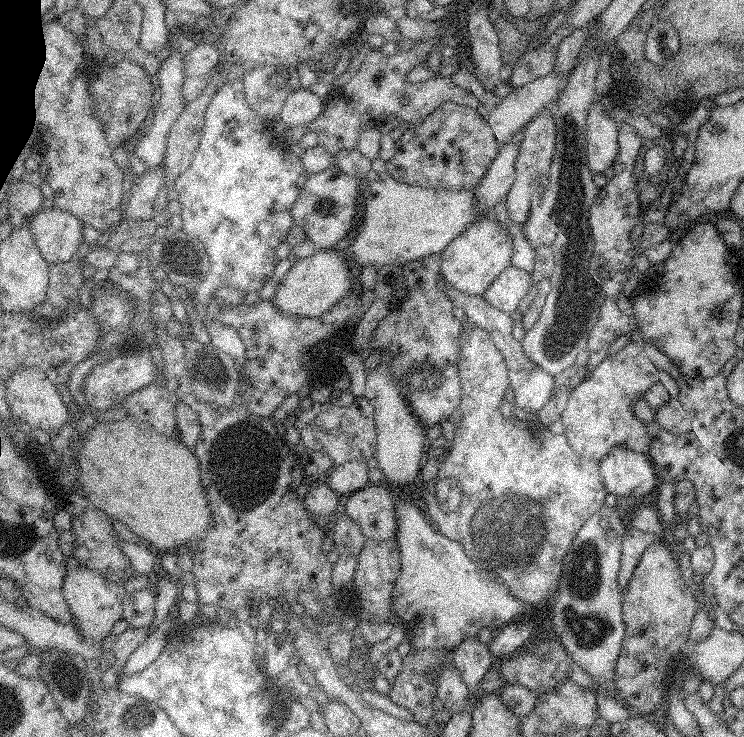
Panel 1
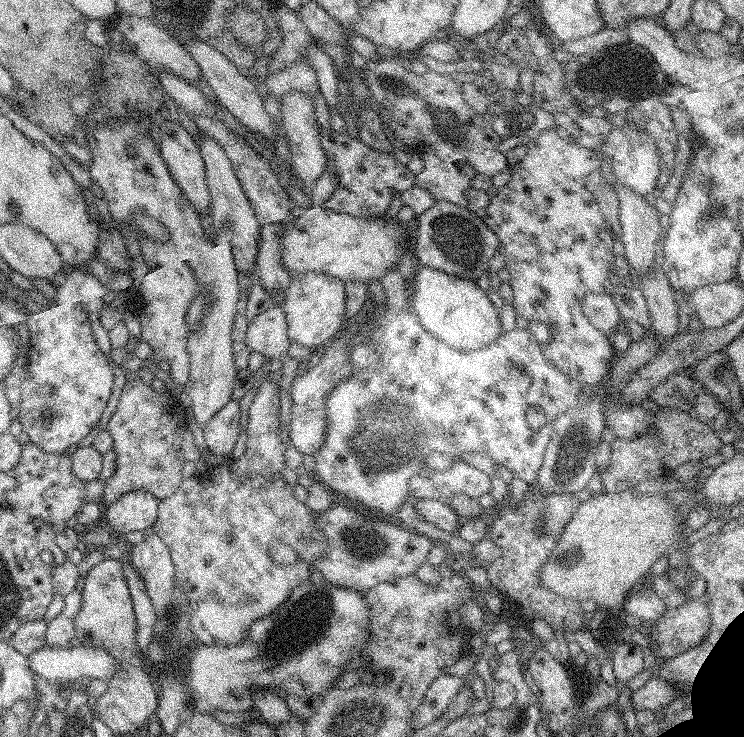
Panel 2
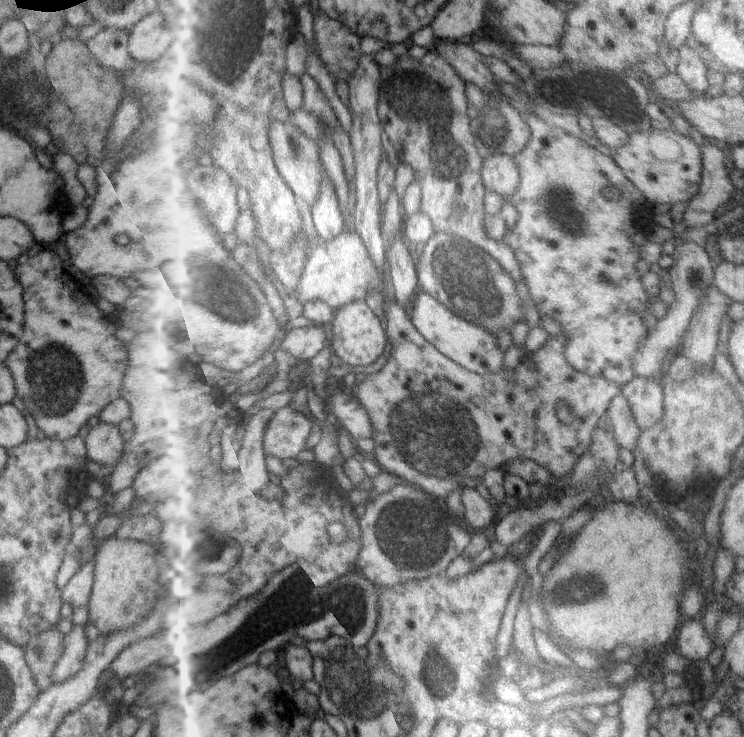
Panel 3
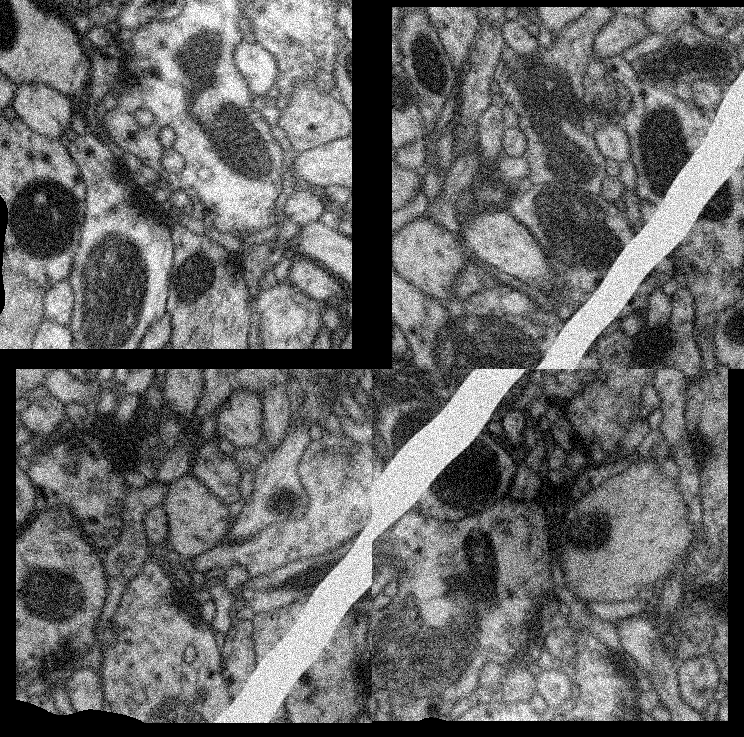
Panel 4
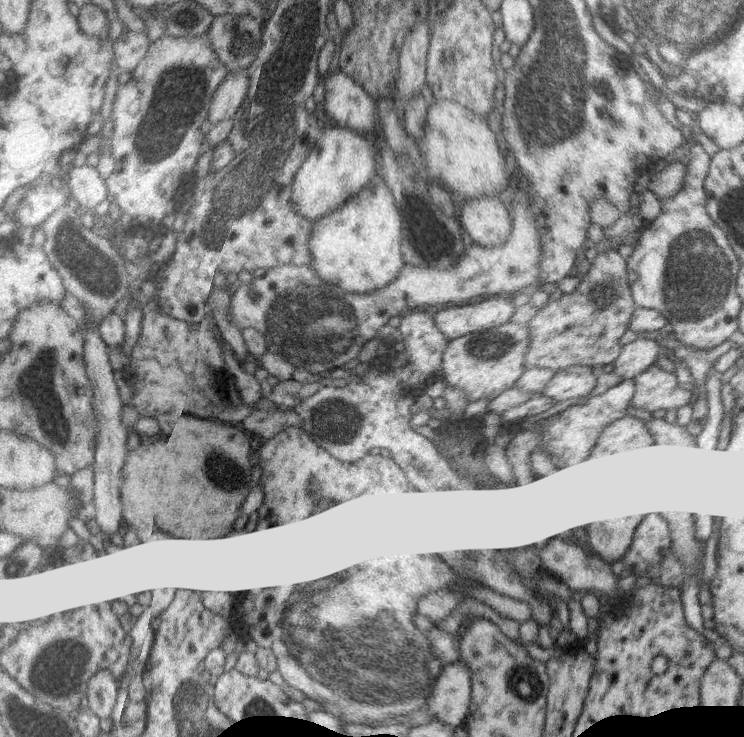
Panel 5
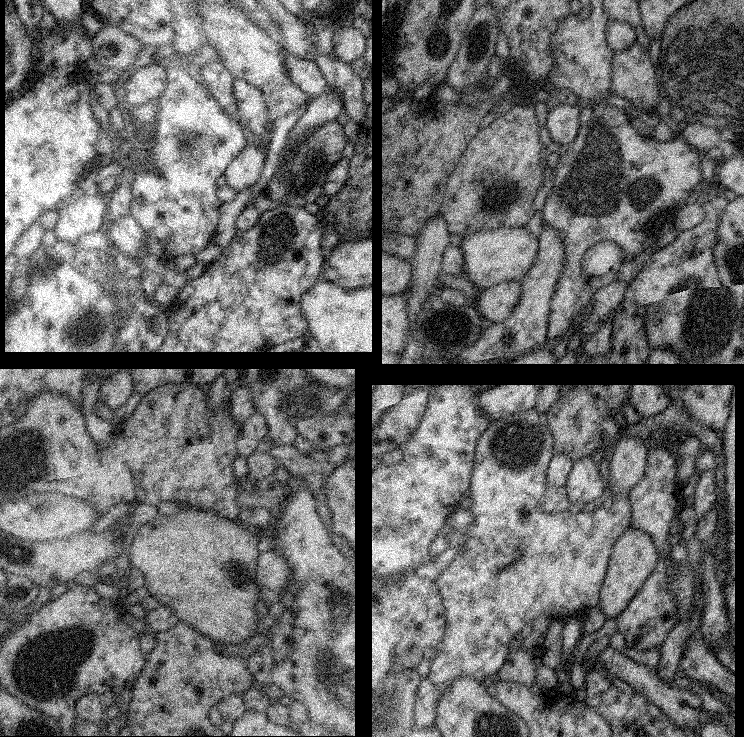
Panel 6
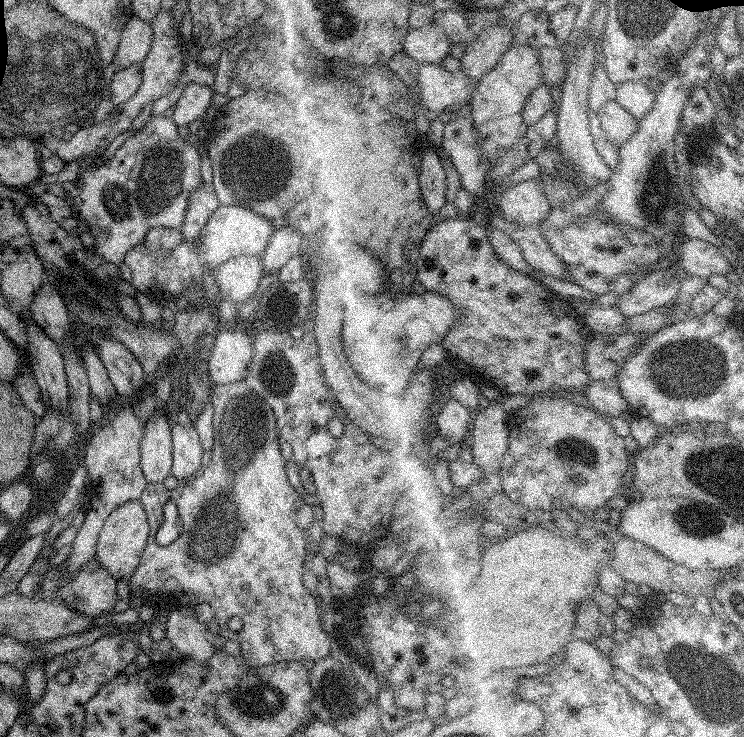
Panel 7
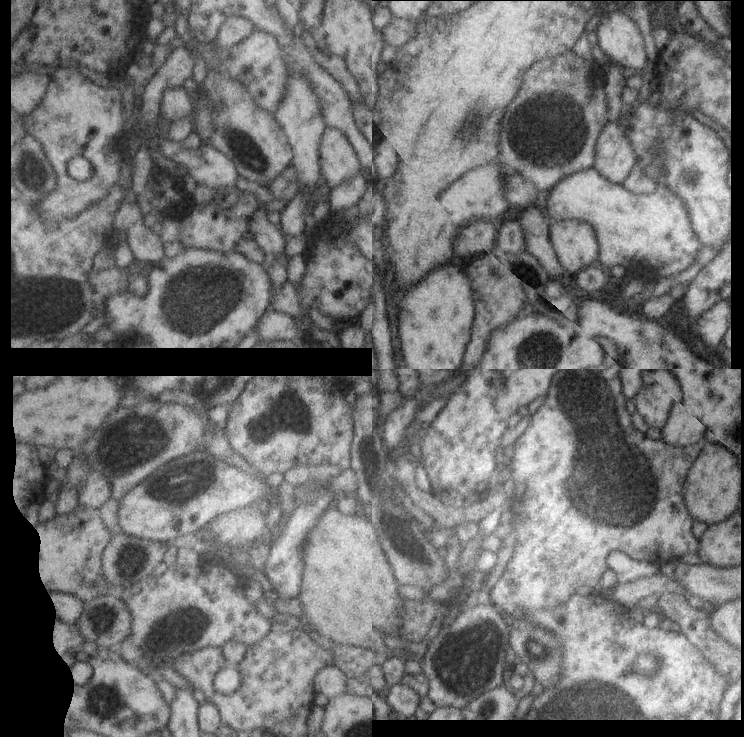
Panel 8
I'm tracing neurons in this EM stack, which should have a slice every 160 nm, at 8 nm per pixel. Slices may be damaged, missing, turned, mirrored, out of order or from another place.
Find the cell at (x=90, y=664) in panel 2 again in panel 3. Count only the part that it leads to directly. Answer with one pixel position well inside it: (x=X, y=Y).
(x=307, y=599)

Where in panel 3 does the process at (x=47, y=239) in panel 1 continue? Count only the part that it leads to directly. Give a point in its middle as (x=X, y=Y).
(x=739, y=283)

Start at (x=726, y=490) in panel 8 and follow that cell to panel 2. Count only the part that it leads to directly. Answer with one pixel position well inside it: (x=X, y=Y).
(x=105, y=625)

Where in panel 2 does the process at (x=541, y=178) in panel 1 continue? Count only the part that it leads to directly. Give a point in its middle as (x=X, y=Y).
(x=268, y=203)

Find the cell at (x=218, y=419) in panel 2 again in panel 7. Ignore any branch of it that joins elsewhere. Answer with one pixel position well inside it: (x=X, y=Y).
(x=236, y=543)

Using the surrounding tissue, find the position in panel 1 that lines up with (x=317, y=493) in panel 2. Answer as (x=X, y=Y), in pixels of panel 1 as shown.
(x=434, y=449)

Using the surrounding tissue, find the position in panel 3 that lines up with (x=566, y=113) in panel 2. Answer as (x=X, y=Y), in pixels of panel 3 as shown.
(x=554, y=129)

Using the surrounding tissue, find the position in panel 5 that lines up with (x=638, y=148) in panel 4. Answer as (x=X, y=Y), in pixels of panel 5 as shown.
(x=199, y=104)

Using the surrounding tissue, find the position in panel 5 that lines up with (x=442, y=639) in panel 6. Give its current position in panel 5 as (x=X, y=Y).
(x=435, y=582)

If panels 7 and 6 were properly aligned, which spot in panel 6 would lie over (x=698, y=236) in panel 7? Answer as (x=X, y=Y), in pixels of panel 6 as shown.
(x=99, y=182)

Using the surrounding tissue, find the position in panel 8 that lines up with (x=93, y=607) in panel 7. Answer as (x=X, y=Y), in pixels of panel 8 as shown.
(x=721, y=569)

